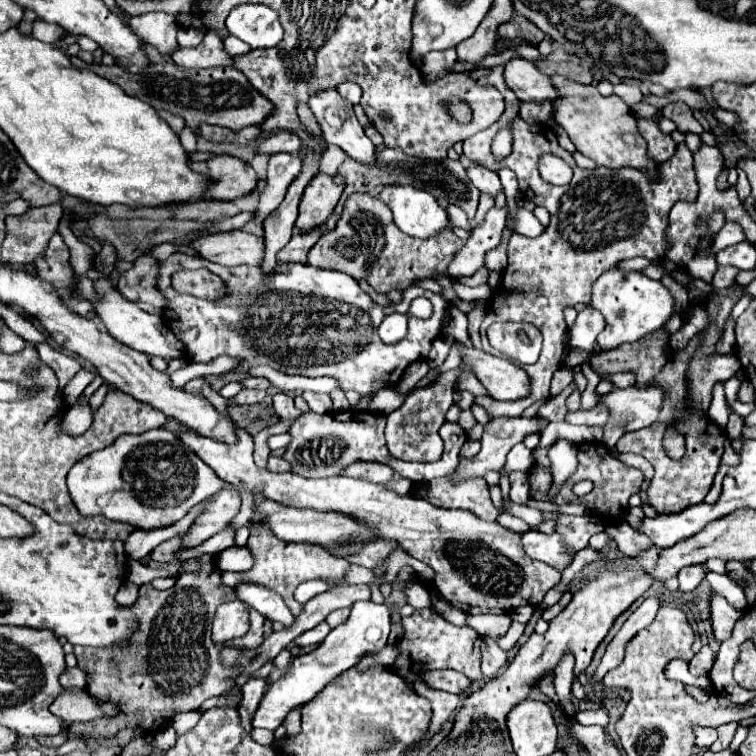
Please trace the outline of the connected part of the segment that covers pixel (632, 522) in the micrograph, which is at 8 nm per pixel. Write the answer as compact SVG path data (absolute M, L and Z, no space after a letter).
M629 507L625 514L626 522L635 530L640 528L640 518L644 516L641 507Z

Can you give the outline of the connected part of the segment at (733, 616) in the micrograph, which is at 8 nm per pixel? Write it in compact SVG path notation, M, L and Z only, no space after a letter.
M712 594L712 626L714 626L714 636L716 640L726 640L730 638L730 632L732 632L732 626L734 622L742 616L742 612L734 610L722 596L718 594Z

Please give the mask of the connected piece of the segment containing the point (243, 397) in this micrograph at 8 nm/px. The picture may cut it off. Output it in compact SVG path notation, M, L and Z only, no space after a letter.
M242 390L242 392L234 398L234 402L236 402L238 406L250 406L250 404L260 404L260 402L264 400L264 396L266 396L264 390Z

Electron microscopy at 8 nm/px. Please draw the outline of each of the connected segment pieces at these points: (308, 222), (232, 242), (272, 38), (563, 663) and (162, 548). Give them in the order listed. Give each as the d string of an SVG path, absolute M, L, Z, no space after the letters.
M324 172L316 174L304 190L296 228L300 232L308 232L320 226L322 222L326 222L326 218L332 214L334 206L338 204L342 192L344 192L344 184L336 182L334 176L328 176Z
M244 230L210 234L194 240L190 246L196 248L202 258L222 266L262 266L264 258L264 238Z
M242 4L226 20L228 32L248 42L252 48L274 48L284 38L278 12L260 4Z
M566 652L562 656L562 660L558 662L558 666L554 668L554 686L556 686L556 694L562 702L562 708L566 712L568 718L574 716L574 706L572 706L572 682L574 682L574 656L570 652Z
M170 538L170 540L162 542L160 546L156 546L150 556L152 556L152 560L156 560L156 562L170 562L170 560L174 558L174 550L178 550L178 548L182 548L180 538Z

